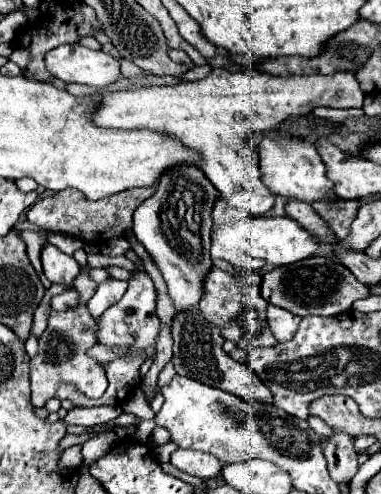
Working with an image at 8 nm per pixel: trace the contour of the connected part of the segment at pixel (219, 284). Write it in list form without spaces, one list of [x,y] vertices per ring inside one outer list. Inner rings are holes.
[[[217,266],[211,268],[207,280],[203,280],[203,300],[199,302],[199,310],[203,316],[221,328],[223,338],[233,340],[239,348],[255,348],[255,346],[275,346],[275,338],[265,320],[265,306],[259,292],[259,284],[263,280],[261,272],[249,272],[245,276],[233,276]]]

